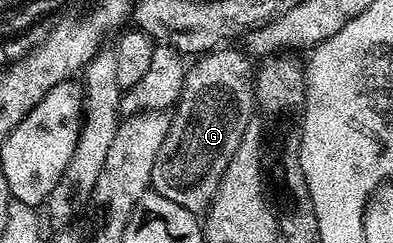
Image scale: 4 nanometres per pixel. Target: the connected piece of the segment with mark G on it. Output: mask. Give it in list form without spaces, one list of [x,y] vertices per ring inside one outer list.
[[[220,46],[211,52],[205,52],[193,64],[187,65],[184,90],[174,105],[172,125],[162,142],[162,150],[158,150],[158,158],[154,158],[151,191],[162,194],[162,198],[170,198],[170,202],[178,202],[186,210],[197,214],[203,213],[214,198],[220,185],[222,174],[234,158],[234,150],[242,142],[246,130],[253,123],[254,113],[254,68],[249,57],[236,46]]]

